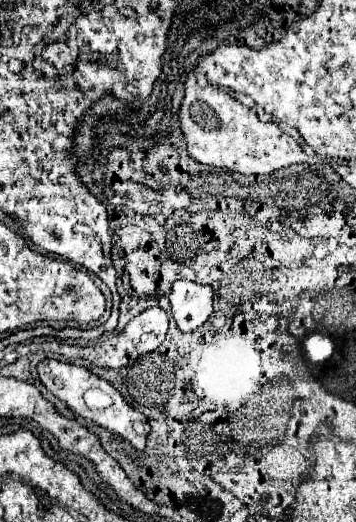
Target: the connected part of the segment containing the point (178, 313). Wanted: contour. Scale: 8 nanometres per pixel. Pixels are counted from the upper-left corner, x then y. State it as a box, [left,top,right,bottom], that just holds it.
[170,281,212,333]

